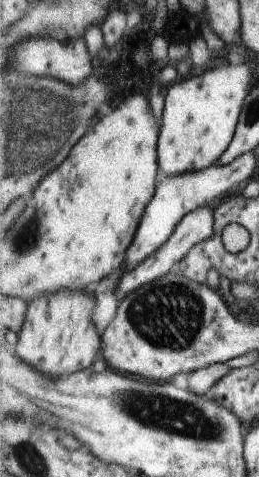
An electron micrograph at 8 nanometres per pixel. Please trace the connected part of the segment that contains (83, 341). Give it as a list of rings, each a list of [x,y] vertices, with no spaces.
[[[80,291],[48,293],[34,299],[28,307],[24,327],[18,333],[16,353],[32,367],[53,376],[69,376],[89,368],[96,353],[102,352],[100,341],[103,341],[92,321],[94,307],[96,297]]]

